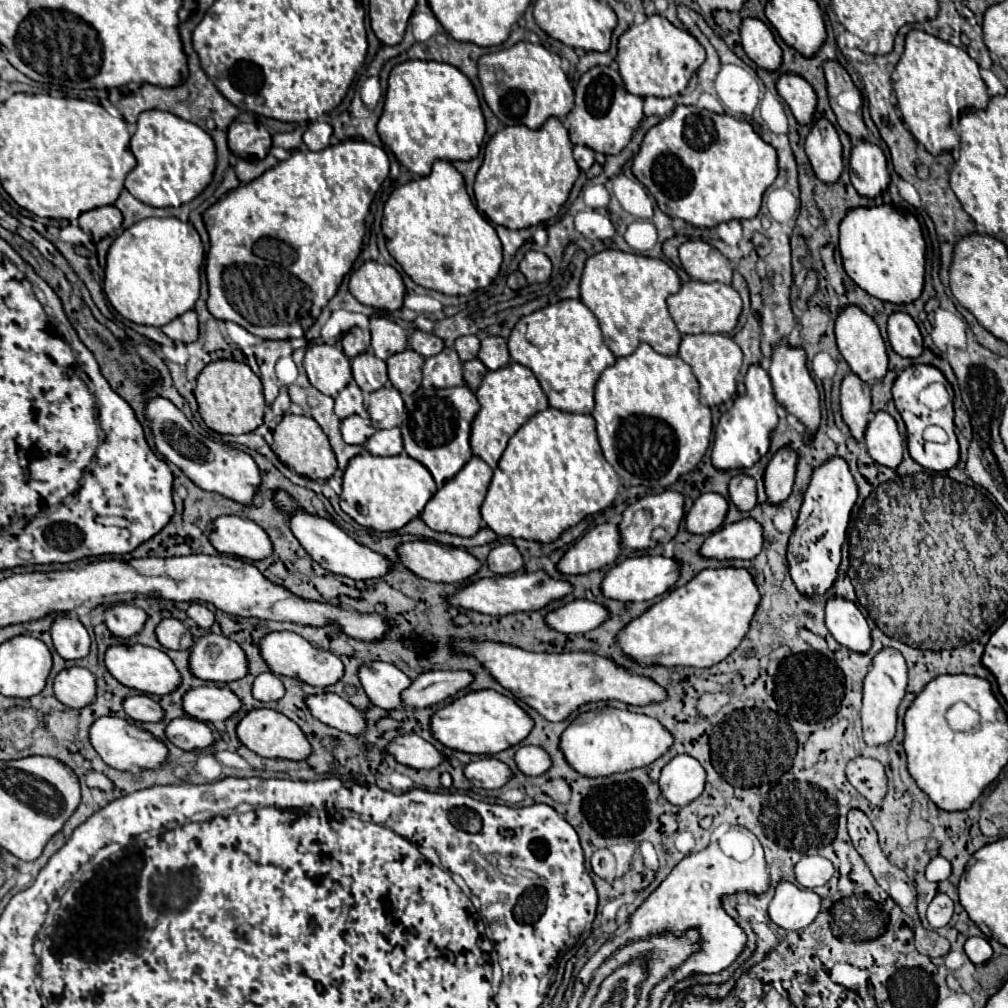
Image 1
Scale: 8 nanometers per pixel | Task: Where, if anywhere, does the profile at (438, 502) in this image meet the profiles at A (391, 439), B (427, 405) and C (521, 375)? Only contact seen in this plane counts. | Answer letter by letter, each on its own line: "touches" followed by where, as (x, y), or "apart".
A: apart
B: touches (457, 472)
C: touches (484, 461)

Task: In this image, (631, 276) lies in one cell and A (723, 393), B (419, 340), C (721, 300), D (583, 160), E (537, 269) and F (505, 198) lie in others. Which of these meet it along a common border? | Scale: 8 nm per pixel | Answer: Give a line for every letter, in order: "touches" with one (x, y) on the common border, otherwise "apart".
A: touches (680, 345)
B: apart
C: touches (670, 313)
D: apart
E: apart
F: apart

